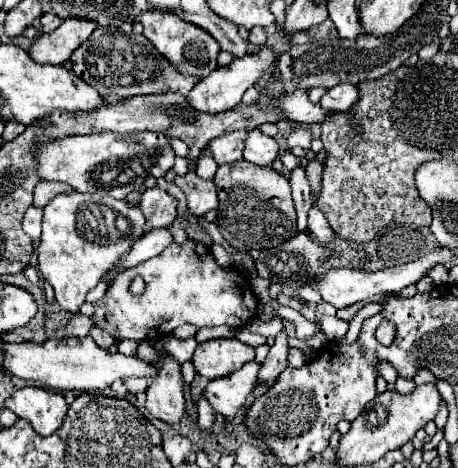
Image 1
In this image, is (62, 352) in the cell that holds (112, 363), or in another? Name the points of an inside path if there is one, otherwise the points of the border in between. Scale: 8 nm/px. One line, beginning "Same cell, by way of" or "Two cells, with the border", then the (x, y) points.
Same cell, by way of (87, 360)

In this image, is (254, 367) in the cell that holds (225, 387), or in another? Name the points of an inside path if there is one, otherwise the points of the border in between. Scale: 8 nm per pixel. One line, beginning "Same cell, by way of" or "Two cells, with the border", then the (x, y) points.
Same cell, by way of (238, 383)

